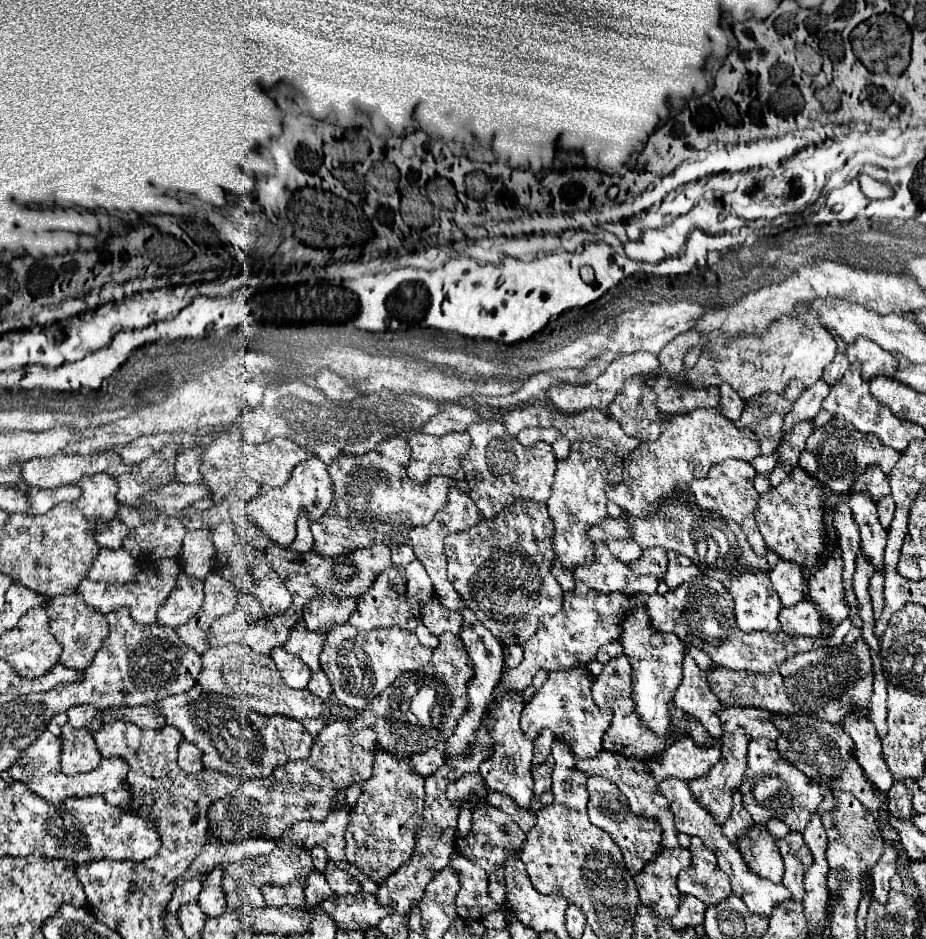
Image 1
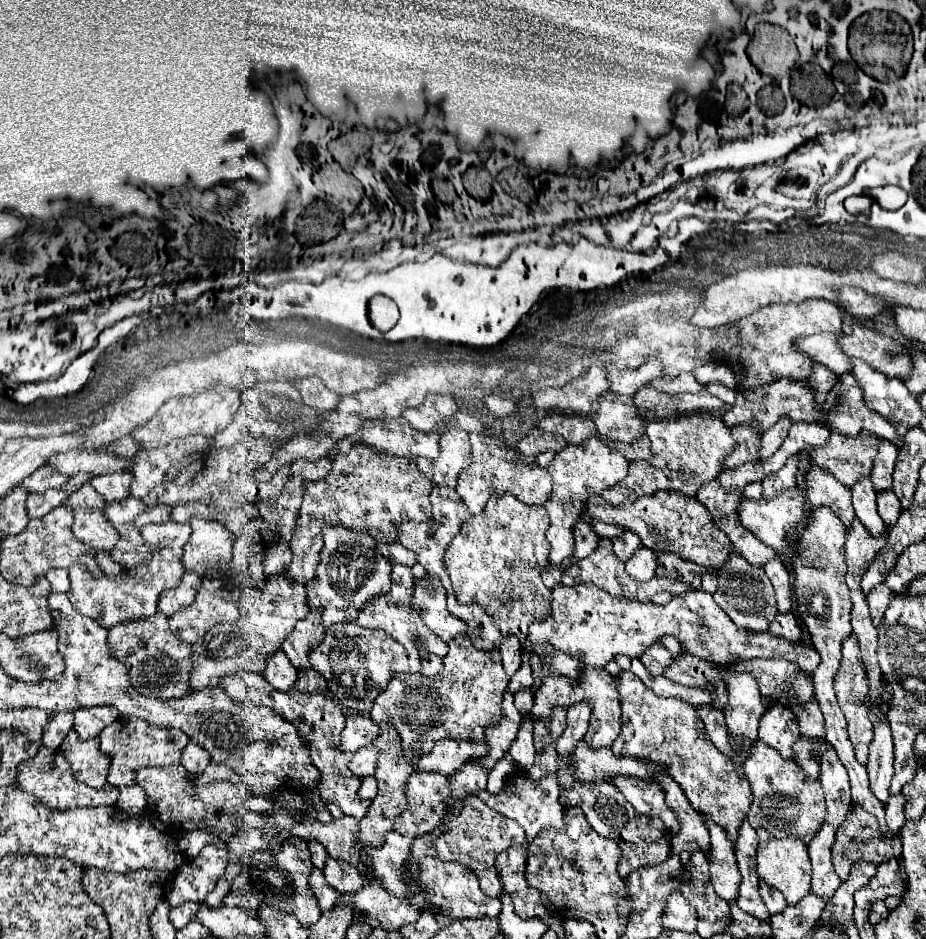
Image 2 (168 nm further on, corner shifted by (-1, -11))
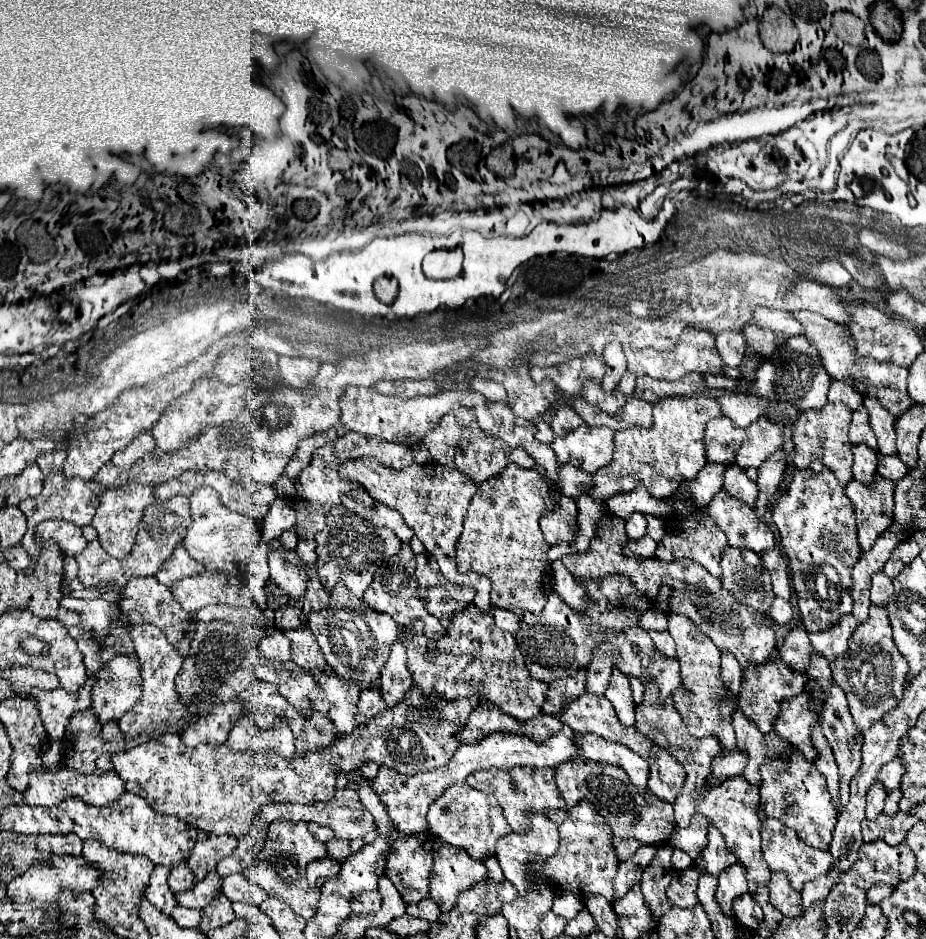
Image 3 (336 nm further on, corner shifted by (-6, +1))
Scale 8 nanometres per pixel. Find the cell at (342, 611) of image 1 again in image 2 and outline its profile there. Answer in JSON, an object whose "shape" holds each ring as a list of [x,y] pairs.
{"shape":[[[325,526],[323,540],[325,546],[321,550],[317,574],[307,584],[307,606],[309,612],[317,610],[321,614],[321,624],[329,628],[339,622],[353,622],[371,598],[387,594],[391,586],[391,564],[379,554],[377,544],[369,534],[355,534],[351,530]]]}

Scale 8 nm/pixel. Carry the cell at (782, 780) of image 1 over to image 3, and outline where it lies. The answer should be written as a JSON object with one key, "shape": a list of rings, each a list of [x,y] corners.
{"shape":[[[794,750],[792,762],[780,762],[778,758],[776,762],[768,762],[768,766],[762,766],[760,806],[768,818],[776,818],[784,826],[792,828],[808,846],[828,850],[838,812],[830,806],[830,794],[826,790],[824,776],[812,762],[804,760],[798,750]]]}

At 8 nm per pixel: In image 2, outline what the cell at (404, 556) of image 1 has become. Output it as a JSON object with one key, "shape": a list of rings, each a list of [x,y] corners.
{"shape":[[[383,544],[383,546],[379,546],[379,550],[385,558],[391,560],[391,564],[403,564],[403,566],[413,568],[417,562],[415,554],[409,552],[407,548],[403,548],[401,544]]]}

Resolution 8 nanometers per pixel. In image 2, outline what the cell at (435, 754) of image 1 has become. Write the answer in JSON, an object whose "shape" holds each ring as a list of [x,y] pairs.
{"shape":[[[439,740],[439,744],[435,744],[435,748],[423,756],[417,762],[417,770],[419,772],[437,772],[437,774],[453,774],[455,770],[459,770],[459,766],[463,766],[463,762],[469,762],[471,758],[479,758],[479,754],[487,754],[487,746],[483,746],[483,742],[455,742],[455,740]]]}

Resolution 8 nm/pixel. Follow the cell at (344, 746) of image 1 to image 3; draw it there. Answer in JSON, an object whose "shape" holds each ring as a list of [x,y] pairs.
{"shape":[[[370,686],[370,688],[362,688],[360,690],[360,700],[358,700],[360,710],[372,718],[372,714],[380,714],[380,710],[386,710],[388,704],[382,698],[382,690],[380,686]]]}

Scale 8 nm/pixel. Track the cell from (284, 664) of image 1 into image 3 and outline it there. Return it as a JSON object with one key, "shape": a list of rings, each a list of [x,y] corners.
{"shape":[[[274,630],[274,634],[262,638],[258,648],[270,660],[290,660],[288,638],[284,638],[284,634],[280,630]]]}

